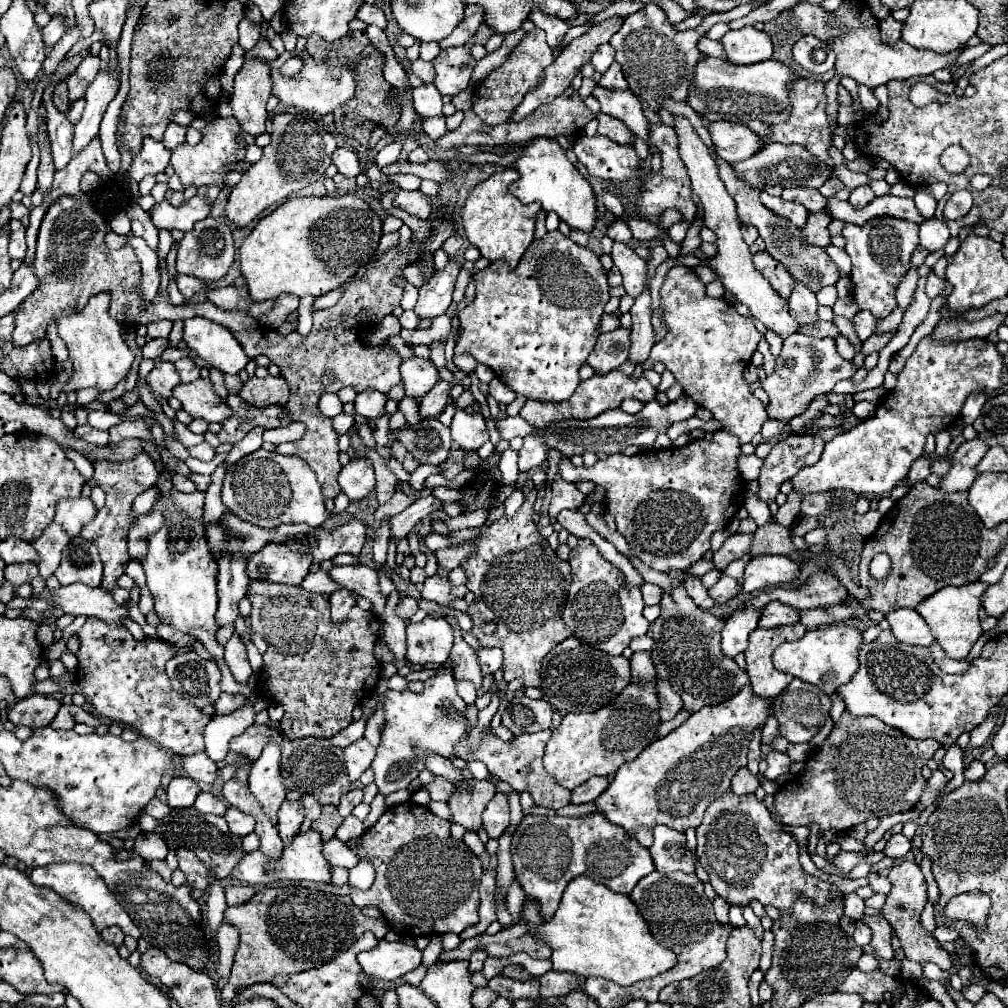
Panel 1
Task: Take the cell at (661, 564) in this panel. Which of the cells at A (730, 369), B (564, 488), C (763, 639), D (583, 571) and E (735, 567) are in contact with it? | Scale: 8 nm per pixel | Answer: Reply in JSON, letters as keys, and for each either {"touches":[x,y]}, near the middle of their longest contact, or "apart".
{"A":{"touches":[732,435]},"B":{"touches":[566,480]},"C":"apart","D":"apart","E":"apart"}

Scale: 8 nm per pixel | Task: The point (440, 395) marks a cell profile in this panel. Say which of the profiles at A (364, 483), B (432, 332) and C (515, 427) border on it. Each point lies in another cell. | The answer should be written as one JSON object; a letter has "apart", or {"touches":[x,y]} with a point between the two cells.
{"A":"apart","B":"apart","C":"apart"}

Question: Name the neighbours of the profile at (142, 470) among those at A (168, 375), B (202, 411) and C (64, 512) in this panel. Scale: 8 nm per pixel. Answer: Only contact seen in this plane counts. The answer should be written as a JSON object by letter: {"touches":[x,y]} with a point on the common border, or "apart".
{"A":"apart","B":"apart","C":{"touches":[87,523]}}

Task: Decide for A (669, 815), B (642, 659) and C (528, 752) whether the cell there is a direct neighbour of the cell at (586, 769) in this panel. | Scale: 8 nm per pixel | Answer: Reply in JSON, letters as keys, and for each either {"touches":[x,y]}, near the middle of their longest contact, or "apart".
{"A":{"touches":[633,759]},"B":{"touches":[642,685]},"C":{"touches":[545,767]}}

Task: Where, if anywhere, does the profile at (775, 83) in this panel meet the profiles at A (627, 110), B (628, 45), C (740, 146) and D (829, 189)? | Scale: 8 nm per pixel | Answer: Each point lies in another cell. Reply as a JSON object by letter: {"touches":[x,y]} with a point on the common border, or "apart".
{"A":"apart","B":{"touches":[691,77]},"C":{"touches":[727,120]},"D":"apart"}

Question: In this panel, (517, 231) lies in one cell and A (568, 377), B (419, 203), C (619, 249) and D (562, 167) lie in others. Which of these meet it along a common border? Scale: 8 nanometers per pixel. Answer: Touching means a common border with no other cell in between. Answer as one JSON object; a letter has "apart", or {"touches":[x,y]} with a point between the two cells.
{"A":{"touches":[519,259]},"B":"apart","C":"apart","D":{"touches":[515,196]}}

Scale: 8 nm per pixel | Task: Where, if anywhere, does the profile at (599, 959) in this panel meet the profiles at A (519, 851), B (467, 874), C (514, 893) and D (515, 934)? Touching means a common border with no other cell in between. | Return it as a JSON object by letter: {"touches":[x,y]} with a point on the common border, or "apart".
{"A":{"touches":[565,889]},"B":"apart","C":{"touches":[521,908]},"D":{"touches":[536,938]}}

